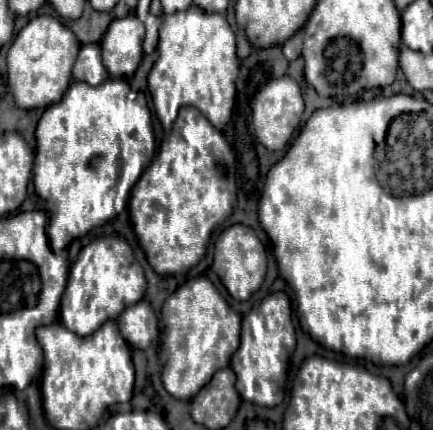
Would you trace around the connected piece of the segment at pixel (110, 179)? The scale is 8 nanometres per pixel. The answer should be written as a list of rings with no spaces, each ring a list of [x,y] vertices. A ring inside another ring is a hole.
[[[108,78],[106,82],[102,82],[100,86],[90,86],[86,82],[72,82],[68,92],[64,94],[64,98],[60,102],[56,102],[54,106],[48,106],[46,112],[42,114],[42,118],[38,120],[36,126],[36,158],[34,158],[34,170],[32,170],[32,180],[34,180],[34,188],[36,194],[40,198],[44,198],[50,206],[50,228],[48,228],[48,237],[51,245],[64,248],[68,246],[72,240],[82,238],[84,234],[88,234],[92,228],[112,220],[124,209],[126,209],[131,189],[142,174],[142,170],[152,162],[152,158],[156,153],[156,143],[154,134],[152,134],[152,116],[147,106],[146,99],[141,92],[132,90],[126,80]]]

